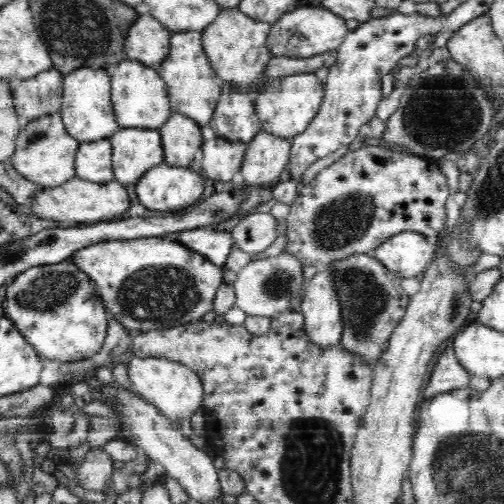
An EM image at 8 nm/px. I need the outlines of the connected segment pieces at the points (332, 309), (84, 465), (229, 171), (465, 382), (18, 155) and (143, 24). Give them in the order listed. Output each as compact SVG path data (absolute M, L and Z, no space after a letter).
M321 267L306 282L299 312L304 316L304 330L309 342L317 348L340 345L342 325L341 303L329 267Z
M92 447L81 462L72 463L63 460L76 473L77 483L84 490L101 490L103 492L111 484L114 462L110 454L106 454L102 447Z
M216 136L205 140L201 150L202 172L206 177L216 181L232 181L234 174L242 169L247 145Z
M450 343L438 357L424 396L431 399L436 395L466 388L469 386L469 378L470 374L461 366Z
M59 111L44 113L36 119L30 120L28 124L25 124L24 128L21 128L16 141L16 150L10 159L20 177L24 177L30 183L34 182L40 185L40 187L54 188L68 183L68 180L76 177L75 154L80 145L81 142L67 132L66 125L63 123Z
M151 14L138 15L125 37L127 58L158 70L161 61L168 56L170 36L172 32Z

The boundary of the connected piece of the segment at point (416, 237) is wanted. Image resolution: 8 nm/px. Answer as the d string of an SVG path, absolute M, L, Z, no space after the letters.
M407 231L378 246L375 259L399 277L421 276L433 258L435 246L419 233Z

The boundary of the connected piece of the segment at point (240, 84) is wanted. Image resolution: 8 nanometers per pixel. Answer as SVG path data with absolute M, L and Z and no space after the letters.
M224 8L216 20L201 31L201 43L212 70L225 82L232 82L237 90L254 95L266 78L261 78L265 65L272 60L265 48L271 24L250 18L236 8Z

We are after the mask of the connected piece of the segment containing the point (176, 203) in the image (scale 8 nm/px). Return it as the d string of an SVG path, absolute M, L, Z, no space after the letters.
M160 164L152 168L136 186L142 207L154 211L180 212L200 203L205 192L204 178L187 167Z

